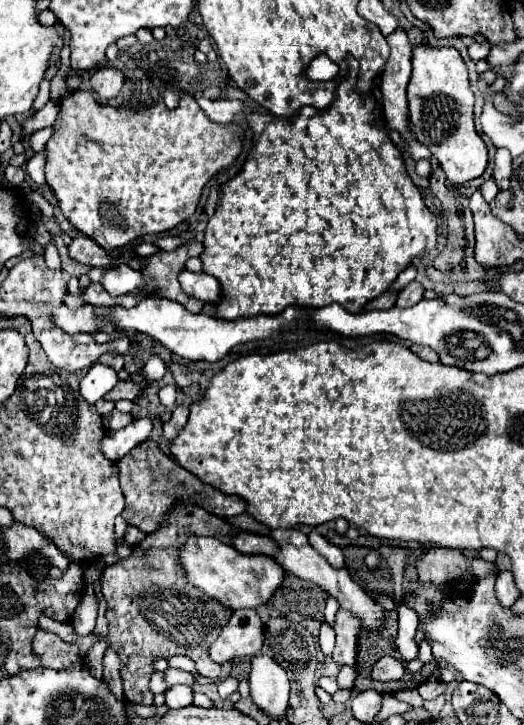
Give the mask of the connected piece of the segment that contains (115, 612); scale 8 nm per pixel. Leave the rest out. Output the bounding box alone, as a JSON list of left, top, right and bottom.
[102,503,232,705]

